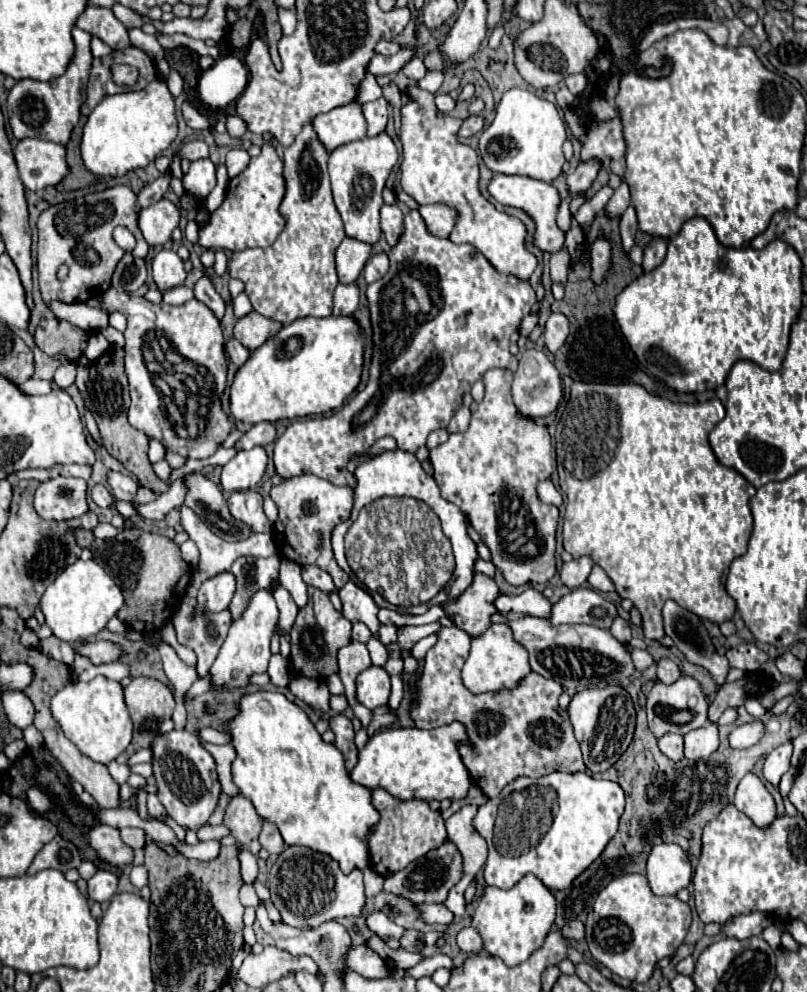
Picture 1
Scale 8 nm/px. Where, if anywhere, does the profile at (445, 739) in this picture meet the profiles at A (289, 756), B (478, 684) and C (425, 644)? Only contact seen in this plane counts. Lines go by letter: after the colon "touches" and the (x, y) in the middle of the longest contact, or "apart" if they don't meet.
A: touches (358, 783)
B: apart
C: apart

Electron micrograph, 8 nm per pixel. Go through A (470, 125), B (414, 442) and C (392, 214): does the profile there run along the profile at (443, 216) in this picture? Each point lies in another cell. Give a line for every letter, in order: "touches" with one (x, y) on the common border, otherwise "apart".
A: apart
B: touches (426, 227)
C: apart

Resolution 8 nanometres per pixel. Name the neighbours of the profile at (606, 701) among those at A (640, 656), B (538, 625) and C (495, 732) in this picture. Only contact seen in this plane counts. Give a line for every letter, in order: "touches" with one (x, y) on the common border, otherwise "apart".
A: apart
B: touches (600, 687)
C: touches (576, 740)

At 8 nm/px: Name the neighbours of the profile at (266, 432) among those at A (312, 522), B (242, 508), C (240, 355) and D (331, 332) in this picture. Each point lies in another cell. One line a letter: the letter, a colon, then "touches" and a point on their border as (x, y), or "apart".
A: apart
B: apart
C: apart
D: touches (263, 422)

